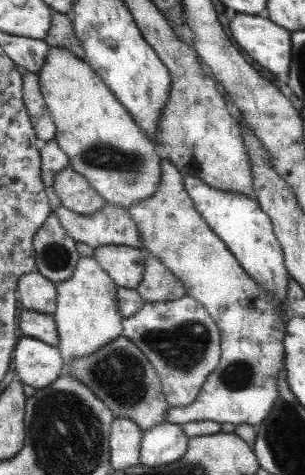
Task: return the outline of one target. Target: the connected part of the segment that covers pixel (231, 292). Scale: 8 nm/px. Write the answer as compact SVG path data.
M166 155L162 156L163 171L162 171L162 180L160 180L159 187L156 192L154 192L150 197L146 199L137 201L133 203L132 206L128 206L128 213L131 214L131 217L134 218L136 226L139 227L140 238L143 239L143 244L141 245L149 255L158 257L176 277L179 278L183 285L186 287L187 295L190 297L196 298L196 301L200 302L200 305L204 306L204 309L208 310L208 313L214 318L216 325L222 330L222 352L220 356L220 361L217 363L218 367L212 371L211 375L207 378L206 383L203 385L202 391L199 393L199 397L195 400L195 403L184 407L170 407L168 409L167 421L176 425L184 425L188 422L197 422L197 421L215 421L216 423L233 423L238 425L241 423L247 423L256 427L260 422L264 421L268 415L270 415L271 409L275 405L275 401L279 397L279 388L278 388L278 379L280 377L280 371L285 369L283 365L284 356L286 355L285 345L283 344L284 336L286 335L286 323L283 323L283 320L280 316L280 310L276 306L274 299L265 292L258 284L254 281L250 274L246 272L242 265L240 265L239 260L235 257L235 254L227 248L227 244L223 239L219 238L219 235L211 230L211 227L207 225L207 221L204 219L203 214L196 209L196 205L193 202L192 197L189 196L188 189L185 188L185 179L184 175L180 173L179 169L176 169L170 159Z

